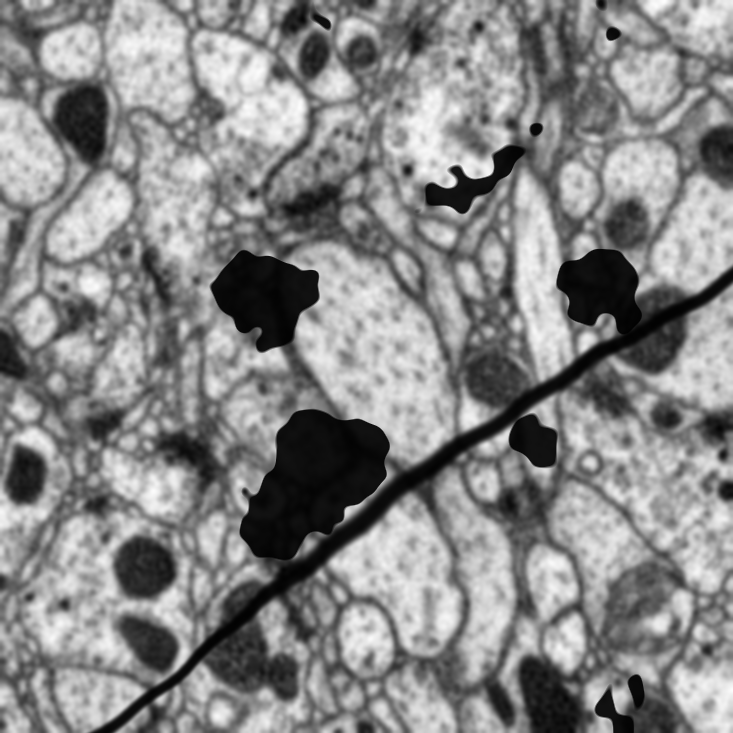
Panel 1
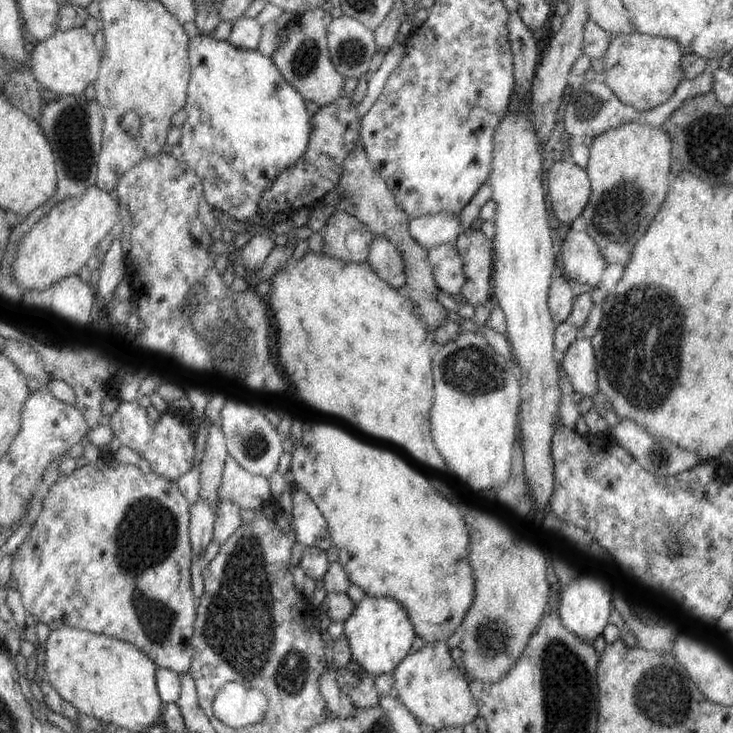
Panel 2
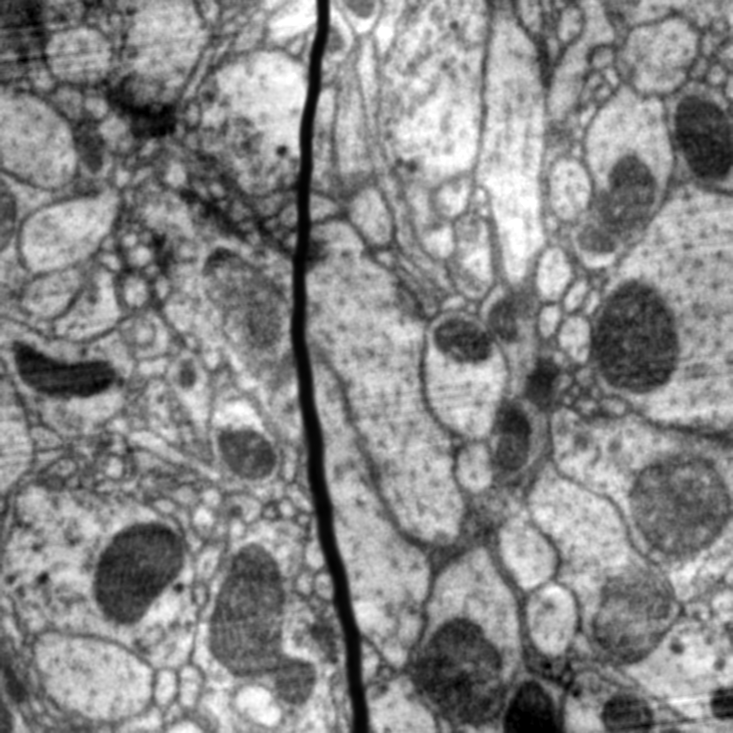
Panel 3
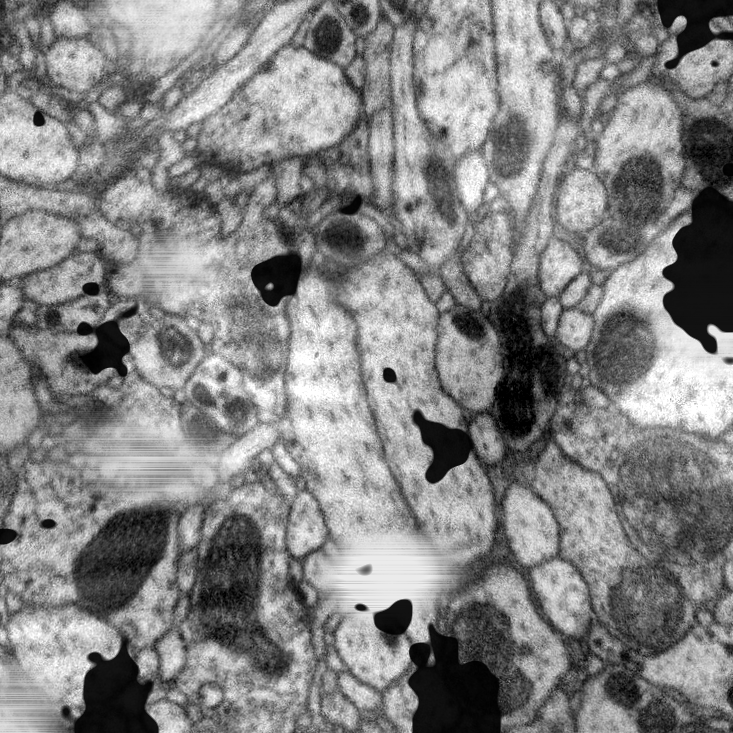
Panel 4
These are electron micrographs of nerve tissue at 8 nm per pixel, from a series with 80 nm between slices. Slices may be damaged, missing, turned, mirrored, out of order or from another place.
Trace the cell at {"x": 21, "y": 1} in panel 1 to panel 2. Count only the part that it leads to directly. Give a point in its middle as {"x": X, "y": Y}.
{"x": 40, "y": 10}

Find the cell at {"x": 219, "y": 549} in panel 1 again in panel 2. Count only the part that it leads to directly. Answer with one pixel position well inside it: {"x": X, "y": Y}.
{"x": 213, "y": 467}

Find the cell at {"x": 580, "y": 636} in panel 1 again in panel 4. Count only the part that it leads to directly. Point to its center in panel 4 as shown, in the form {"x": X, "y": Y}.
{"x": 563, "y": 591}

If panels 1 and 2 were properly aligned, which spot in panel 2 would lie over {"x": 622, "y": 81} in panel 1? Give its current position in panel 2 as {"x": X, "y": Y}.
{"x": 611, "y": 80}

